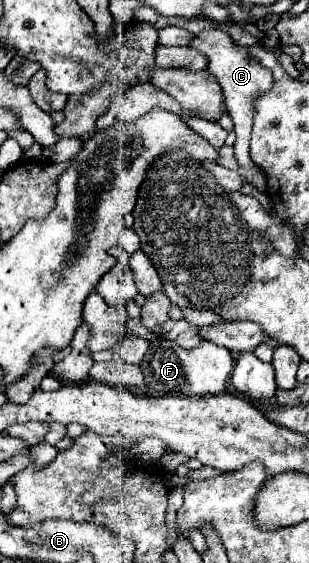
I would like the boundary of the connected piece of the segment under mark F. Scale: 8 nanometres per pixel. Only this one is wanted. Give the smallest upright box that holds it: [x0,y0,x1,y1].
[140,341,234,395]

